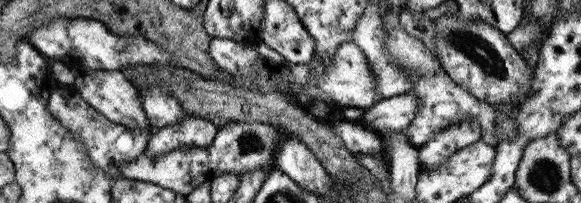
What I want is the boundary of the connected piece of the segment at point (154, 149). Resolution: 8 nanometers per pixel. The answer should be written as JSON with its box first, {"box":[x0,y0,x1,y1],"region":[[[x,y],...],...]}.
{"box":[144,114,220,157],"region":[[[187,114],[178,123],[152,133],[144,149],[145,154],[148,157],[158,157],[161,153],[170,153],[181,147],[207,148],[219,129],[220,126],[210,120]]]}

